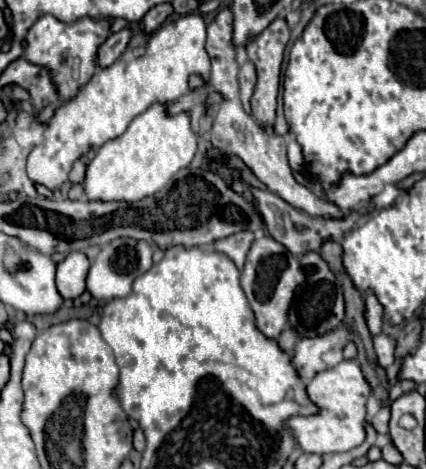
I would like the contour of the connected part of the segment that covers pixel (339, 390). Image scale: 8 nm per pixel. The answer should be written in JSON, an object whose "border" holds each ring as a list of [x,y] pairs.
{"border":[[[342,361],[332,369],[320,371],[306,385],[308,399],[318,407],[318,413],[308,417],[290,417],[286,427],[292,431],[298,447],[304,453],[340,453],[358,447],[364,441],[364,423],[366,423],[366,397],[370,387],[356,361]]]}

